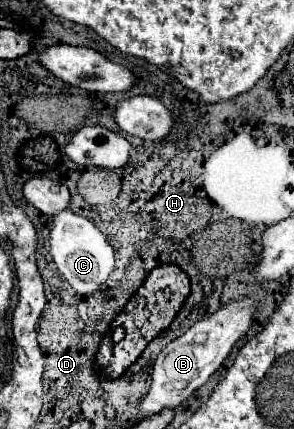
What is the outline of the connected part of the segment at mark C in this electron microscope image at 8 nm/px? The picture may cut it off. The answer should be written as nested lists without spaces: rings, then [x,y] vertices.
[[[62,210],[52,216],[52,228],[48,236],[50,236],[50,254],[54,258],[58,272],[78,294],[98,290],[98,286],[112,274],[114,250],[108,244],[106,236],[88,218],[74,214],[70,210]]]

